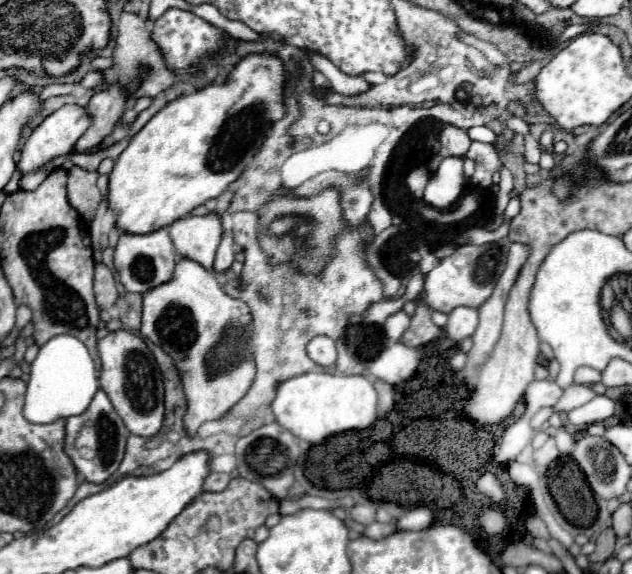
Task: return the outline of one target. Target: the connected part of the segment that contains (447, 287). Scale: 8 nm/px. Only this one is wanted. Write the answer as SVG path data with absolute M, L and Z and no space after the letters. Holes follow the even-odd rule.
M485 243L485 245L463 245L457 247L449 257L441 259L439 265L427 273L425 277L425 293L427 305L435 311L451 313L455 307L471 307L477 309L481 303L493 293L493 287L503 273L507 263L507 249L499 243ZM501 249L501 259L499 259Z

